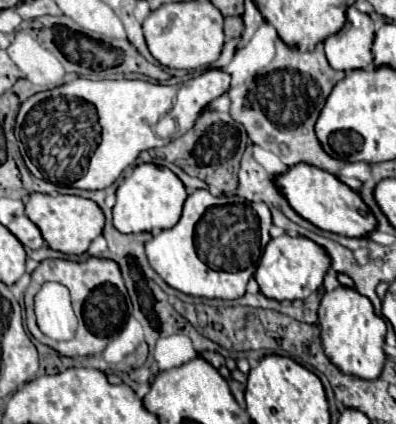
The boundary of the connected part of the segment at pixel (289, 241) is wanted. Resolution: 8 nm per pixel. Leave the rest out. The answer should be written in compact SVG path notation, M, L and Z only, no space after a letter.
M280 235L272 239L266 249L262 251L260 263L256 267L256 281L260 285L260 291L276 301L294 301L300 299L304 301L312 291L316 291L322 285L322 279L330 267L330 257L316 245L312 239L306 237L290 237L290 235Z

